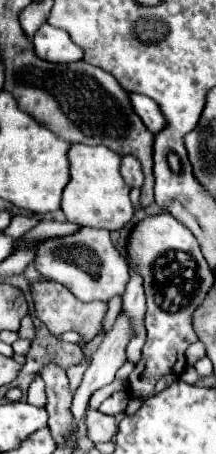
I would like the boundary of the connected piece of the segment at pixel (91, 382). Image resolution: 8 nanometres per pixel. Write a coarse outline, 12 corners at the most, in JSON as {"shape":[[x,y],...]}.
{"shape":[[121,312],[103,336],[73,396],[73,424],[83,418],[91,394],[113,382],[127,362],[133,338]]}

